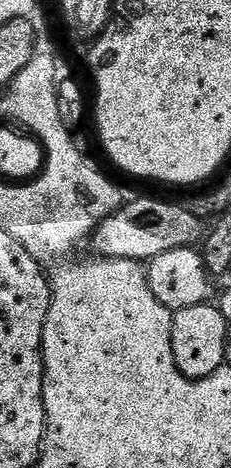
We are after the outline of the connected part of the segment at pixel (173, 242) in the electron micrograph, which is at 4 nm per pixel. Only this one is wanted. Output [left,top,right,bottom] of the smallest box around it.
[92,199,204,261]

